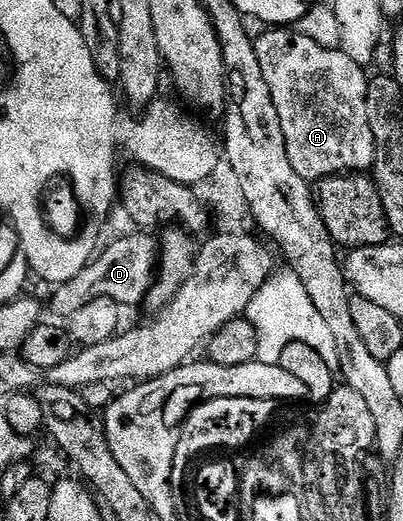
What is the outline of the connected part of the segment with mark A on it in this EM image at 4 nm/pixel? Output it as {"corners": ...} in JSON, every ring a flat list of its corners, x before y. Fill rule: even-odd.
{"corners":[[267,29,260,39,254,40,257,61,261,65,261,77,265,85,269,87,269,97,273,99,273,109,277,109,277,121,281,123,281,133,285,137,285,149,289,153,289,161,293,169,302,179,314,181,324,179,330,175,346,175,348,173,367,173,375,166,375,146,373,145,373,133,369,129,369,117,367,116,367,84,369,75,367,71,356,61,351,61,349,57,338,49,325,49,317,45,317,41,312,41,310,37,305,37,298,29]]}

